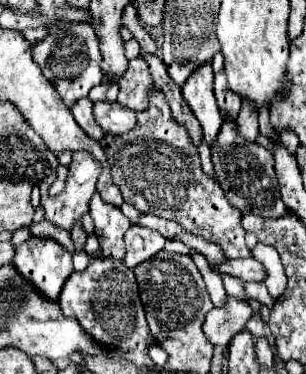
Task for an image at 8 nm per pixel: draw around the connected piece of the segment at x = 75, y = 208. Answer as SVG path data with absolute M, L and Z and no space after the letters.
M78 150L72 156L72 164L68 168L68 178L66 178L66 186L58 196L50 196L48 190L54 184L52 176L46 176L40 182L40 194L42 194L42 206L46 210L46 220L70 230L74 222L78 222L86 212L88 212L88 202L92 198L92 194L96 192L96 182L98 176L102 172L102 166L98 166L98 162L94 162L94 158L90 158L90 154L86 154L86 150Z

